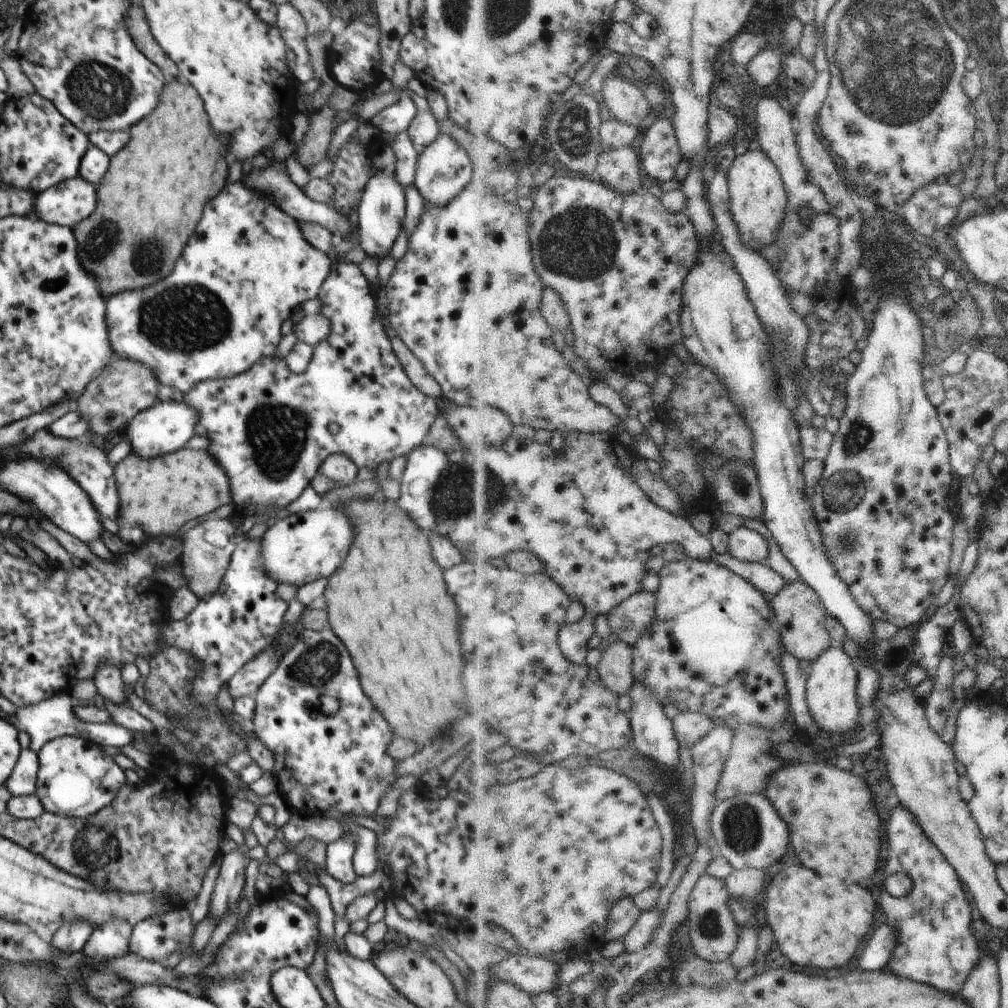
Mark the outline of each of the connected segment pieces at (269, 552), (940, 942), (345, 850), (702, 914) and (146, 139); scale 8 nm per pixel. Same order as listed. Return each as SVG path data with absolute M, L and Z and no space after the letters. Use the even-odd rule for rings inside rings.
M340 507L291 514L267 528L260 538L264 572L278 584L305 584L327 579L344 562L354 538L352 523Z
M902 806L894 812L890 840L890 860L886 870L910 872L912 880L918 880L916 890L904 898L896 898L886 890L882 892L888 923L901 932L892 968L906 978L918 978L918 982L930 982L932 986L938 986L938 990L960 994L981 956L974 934L970 932L972 908L966 902L957 870L933 842L926 840L920 832L918 820Z
M354 831L328 844L326 850L326 872L343 883L353 883L359 876L353 867L353 854L358 842Z
M704 874L698 881L689 900L690 920L695 950L697 954L710 962L729 960L741 942L739 926L730 906L731 892L726 878L718 874Z
M176 78L168 79L160 94L160 102L154 112L130 128L128 144L110 160L110 168L98 185L96 210L90 218L82 220L73 228L78 243L78 258L82 266L100 282L103 296L116 294L120 290L132 290L148 286L160 278L166 278L182 254L184 244L194 234L196 224L202 216L204 206L225 187L228 164L224 160L230 138L220 138L212 132L208 114L204 110L202 98ZM90 220L92 220L92 252L90 252ZM122 262L128 262L128 278L122 280Z

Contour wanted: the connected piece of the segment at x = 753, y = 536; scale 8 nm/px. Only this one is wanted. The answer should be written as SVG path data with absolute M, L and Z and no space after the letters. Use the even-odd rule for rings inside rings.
M742 526L731 534L730 553L743 561L766 563L771 555L771 540L758 530Z

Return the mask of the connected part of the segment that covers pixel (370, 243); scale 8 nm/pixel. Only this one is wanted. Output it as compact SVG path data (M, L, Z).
M380 170L370 177L357 206L358 240L366 256L382 260L391 254L394 241L403 230L405 190L395 179L394 170Z

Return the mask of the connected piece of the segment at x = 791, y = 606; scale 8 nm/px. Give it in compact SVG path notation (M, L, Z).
M806 581L791 582L771 601L777 610L778 627L781 628L785 648L794 656L813 664L833 646L833 635L827 627L829 610L821 594L813 586Z

